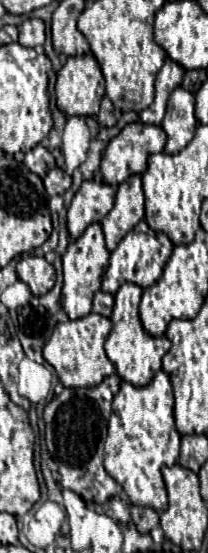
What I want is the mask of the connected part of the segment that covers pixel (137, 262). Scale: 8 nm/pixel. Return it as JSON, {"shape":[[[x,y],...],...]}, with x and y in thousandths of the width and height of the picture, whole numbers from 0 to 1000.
{"shape":[[[678,398],[630,420],[611,420],[611,427],[572,438],[572,445],[534,456],[534,470],[524,481],[495,495],[495,524],[553,532],[563,521],[601,510],[649,510],[668,517],[707,517],[736,514],[745,506],[764,506],[764,492],[784,488],[784,477],[803,474],[803,463],[822,463],[822,448],[832,438],[813,434],[803,423],[726,416],[716,405],[697,398]]]}

